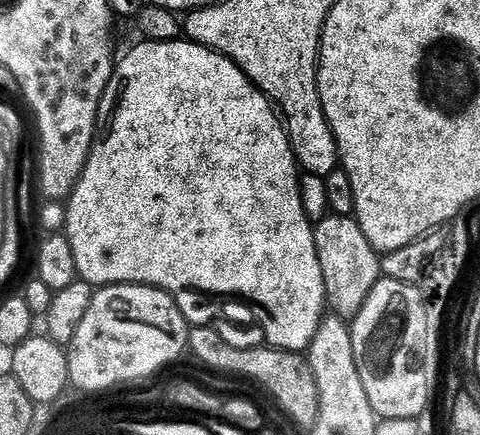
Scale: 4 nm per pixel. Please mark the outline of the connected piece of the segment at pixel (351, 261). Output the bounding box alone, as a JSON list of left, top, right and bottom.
[314,214,381,320]

